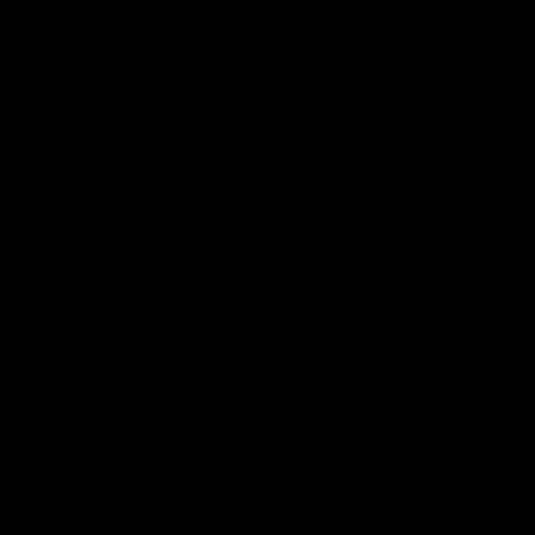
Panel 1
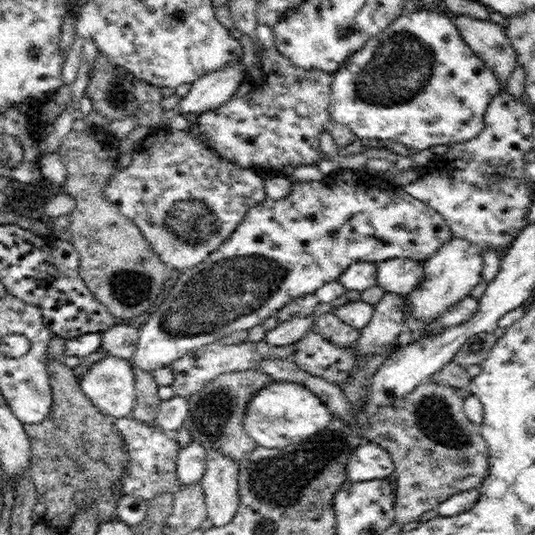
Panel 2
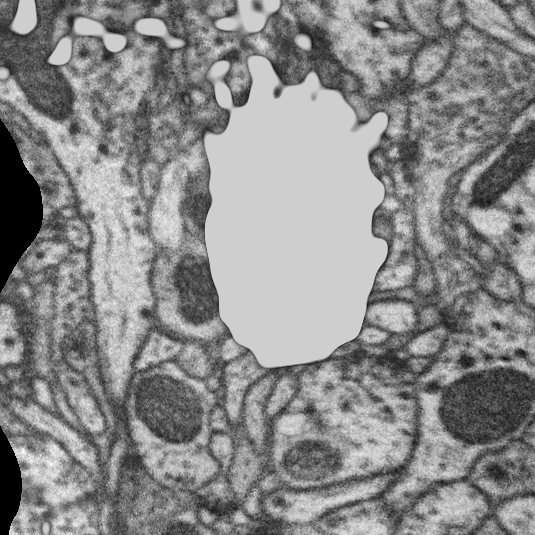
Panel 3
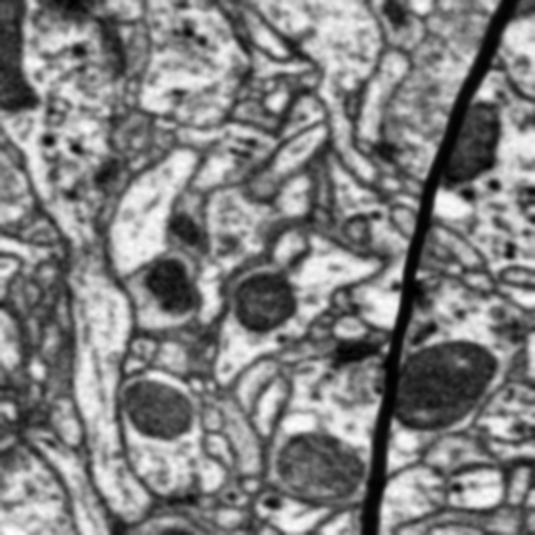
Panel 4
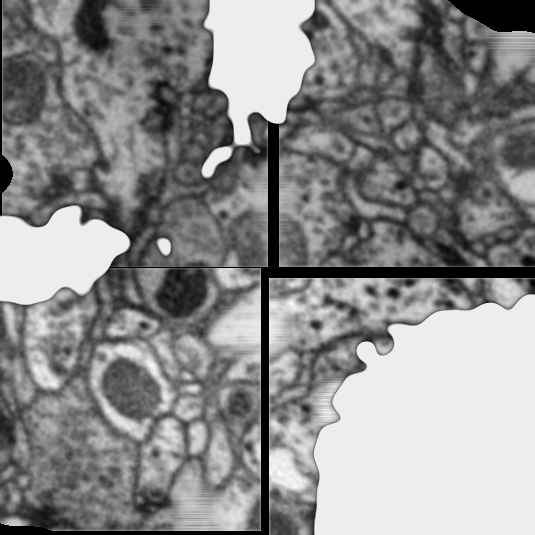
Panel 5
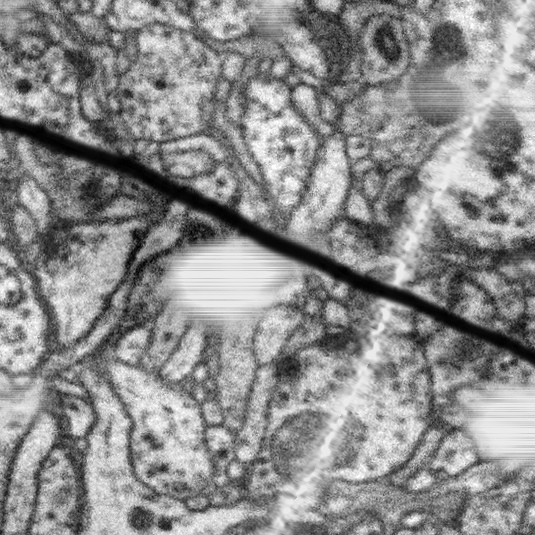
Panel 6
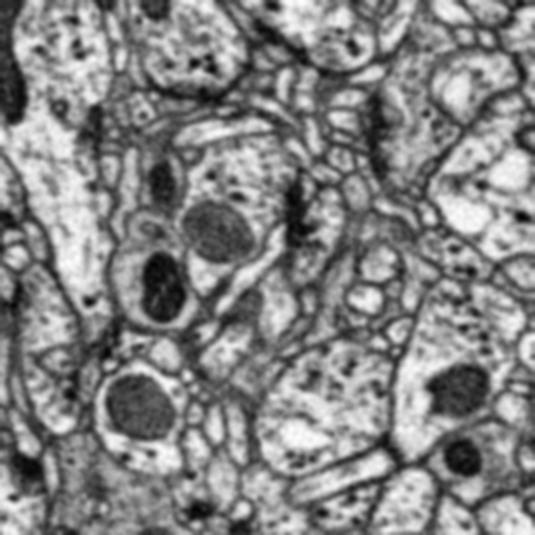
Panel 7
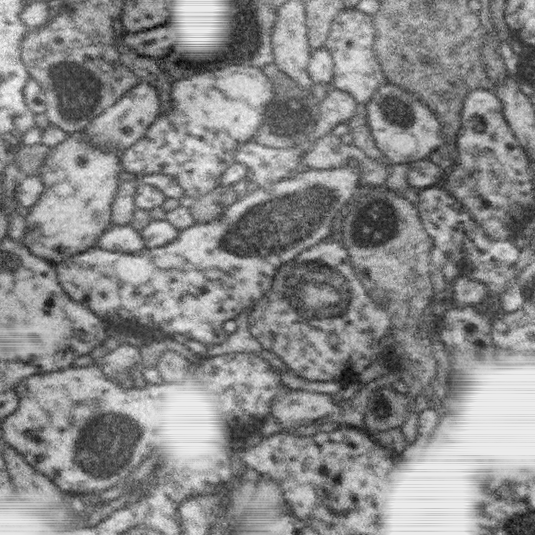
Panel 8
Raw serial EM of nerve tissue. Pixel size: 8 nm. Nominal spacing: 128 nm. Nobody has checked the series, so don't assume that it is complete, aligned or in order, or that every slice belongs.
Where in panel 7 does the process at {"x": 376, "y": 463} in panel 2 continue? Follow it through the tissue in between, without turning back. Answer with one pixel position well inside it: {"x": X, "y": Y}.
{"x": 348, "y": 510}

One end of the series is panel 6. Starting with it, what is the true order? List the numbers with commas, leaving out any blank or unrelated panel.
6, 4, 3, 7, 5, 8, 2

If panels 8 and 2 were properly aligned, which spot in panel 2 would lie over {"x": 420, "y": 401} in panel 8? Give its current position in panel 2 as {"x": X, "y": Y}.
{"x": 86, "y": 115}

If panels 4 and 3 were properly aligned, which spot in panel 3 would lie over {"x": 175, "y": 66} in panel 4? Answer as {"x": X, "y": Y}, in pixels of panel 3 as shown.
{"x": 211, "y": 50}

